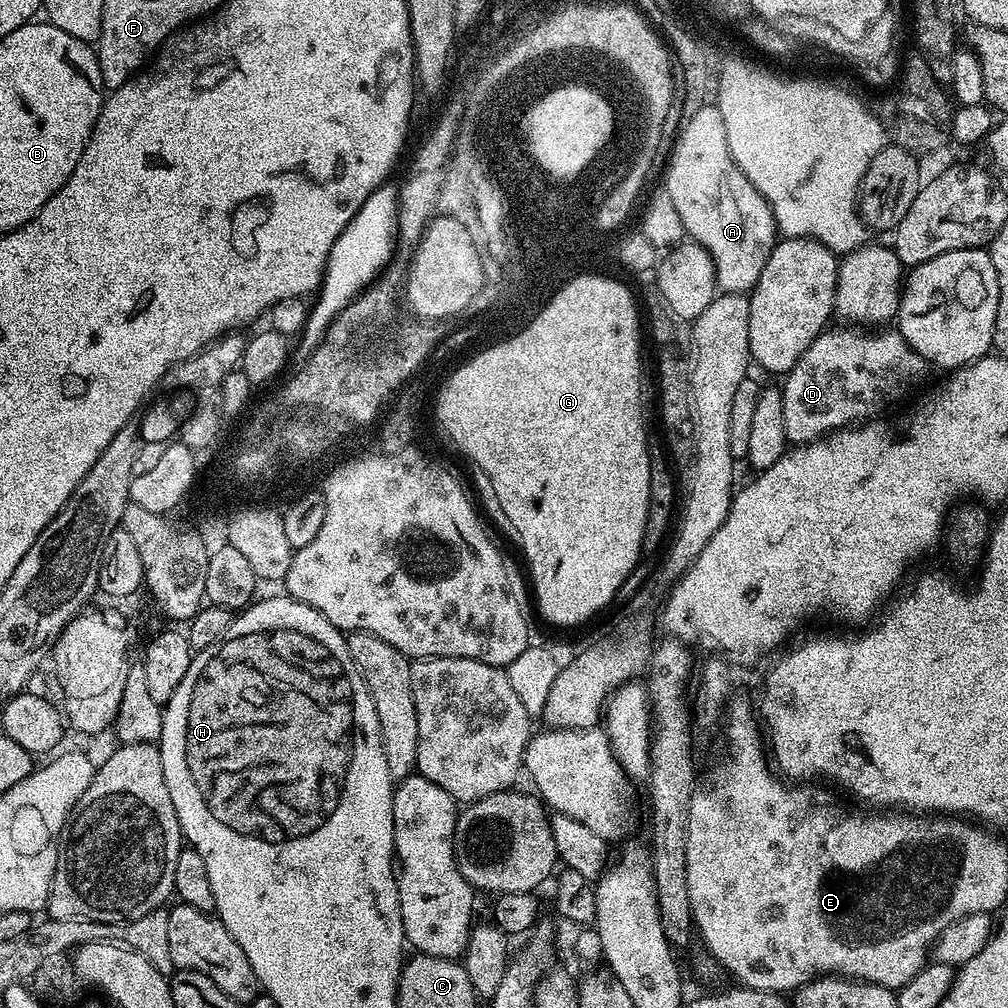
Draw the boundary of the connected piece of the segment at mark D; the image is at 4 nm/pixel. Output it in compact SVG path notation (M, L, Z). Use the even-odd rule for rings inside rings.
M840 326L820 333L810 342L798 362L783 377L782 418L784 429L793 445L810 444L841 428L855 426L879 417L892 399L900 400L920 379L930 364L918 355L904 340L900 331L861 330L856 326Z

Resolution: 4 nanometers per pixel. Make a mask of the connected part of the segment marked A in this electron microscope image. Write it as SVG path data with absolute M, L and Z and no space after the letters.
M703 106L691 113L671 145L666 160L668 177L663 191L678 210L678 224L710 254L721 293L751 293L762 266L778 243L776 223L762 194L740 173L726 142L726 126L719 107Z

